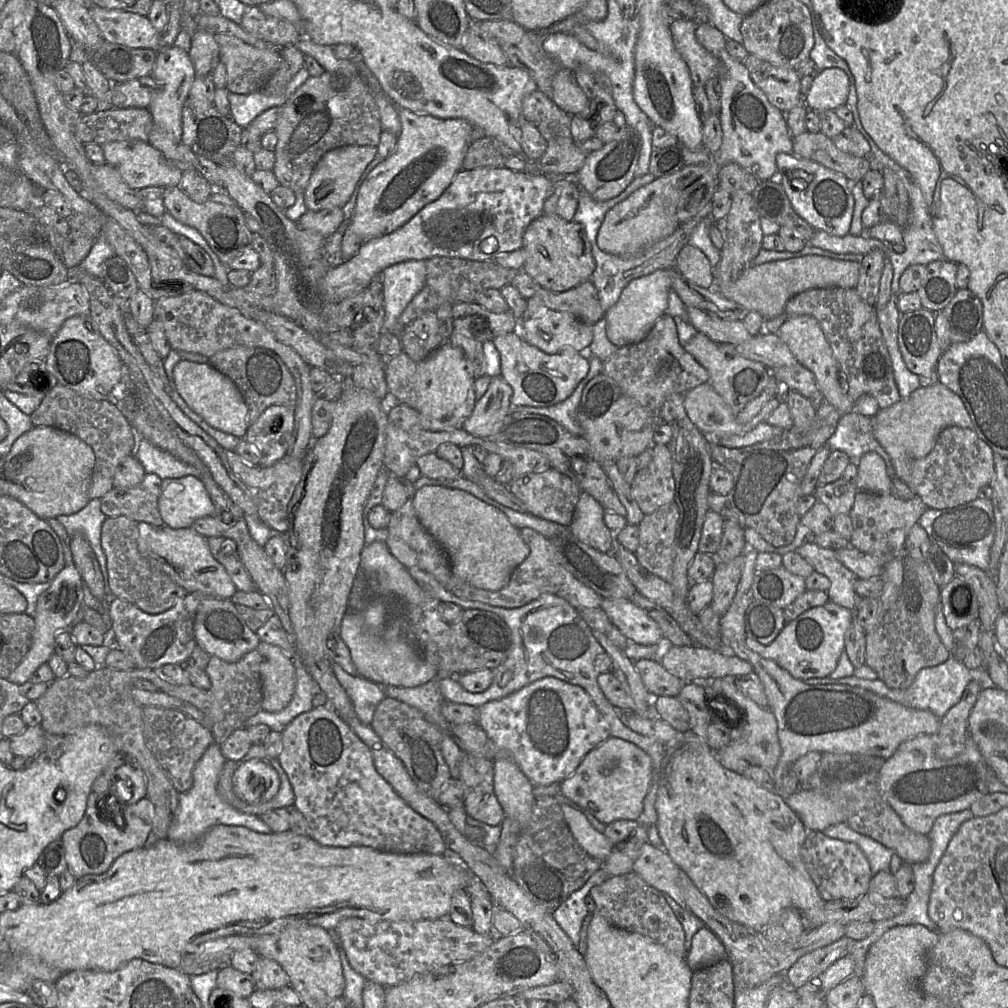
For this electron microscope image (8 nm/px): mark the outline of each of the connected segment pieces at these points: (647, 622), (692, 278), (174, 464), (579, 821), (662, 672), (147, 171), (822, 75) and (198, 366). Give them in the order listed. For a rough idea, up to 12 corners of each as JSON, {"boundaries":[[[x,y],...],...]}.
{"boundaries":[[[628,599],[600,608],[629,640],[660,643],[660,626]],[[692,244],[674,268],[692,284],[714,288],[713,267]],[[141,439],[135,457],[146,474],[162,480],[187,475],[196,468]],[[560,804],[580,847],[603,863],[614,845],[583,813]],[[657,659],[634,666],[653,697],[677,696],[687,683]],[[110,141],[106,162],[130,188],[178,187],[182,171],[147,142]],[[821,70],[805,97],[817,113],[846,104],[849,79]],[[181,360],[173,381],[210,426],[240,439],[248,408],[209,362]]]}

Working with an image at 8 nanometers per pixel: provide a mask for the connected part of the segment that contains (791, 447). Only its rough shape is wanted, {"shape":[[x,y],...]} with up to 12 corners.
{"shape":[[823,398],[811,425],[742,448],[711,442],[731,473],[710,510],[789,545],[816,452],[841,415]]}

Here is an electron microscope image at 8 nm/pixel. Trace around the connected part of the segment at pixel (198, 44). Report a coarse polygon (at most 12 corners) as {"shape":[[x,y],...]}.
{"shape":[[198,29],[190,58],[196,76],[212,76],[220,62],[215,33]]}

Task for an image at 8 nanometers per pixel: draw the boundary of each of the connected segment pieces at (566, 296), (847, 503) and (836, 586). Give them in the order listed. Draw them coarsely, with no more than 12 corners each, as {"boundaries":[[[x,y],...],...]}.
{"boundaries":[[[590,280],[564,292],[540,287],[524,318],[568,312],[591,326],[606,314]],[[842,477],[815,495],[834,517],[850,512],[858,490]],[[806,542],[795,552],[829,578],[830,601],[854,610],[858,576],[836,551]]]}

